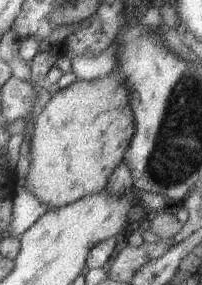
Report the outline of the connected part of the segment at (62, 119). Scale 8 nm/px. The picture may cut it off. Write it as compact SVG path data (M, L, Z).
M117 72L108 73L105 77L100 77L96 80L82 80L76 78L72 84L56 91L52 96L50 96L50 99L45 104L45 107L38 114L36 122L32 124L31 131L29 132L30 138L28 140L30 161L28 165L28 172L26 172L25 176L26 190L42 202L42 204L45 204L48 209L55 209L70 204L83 196L101 191L105 188L106 183L108 182L109 174L122 162L122 154L124 154L124 151L129 146L133 130L134 121L129 102L129 94L126 90L125 84L121 80L121 77L117 76Z

